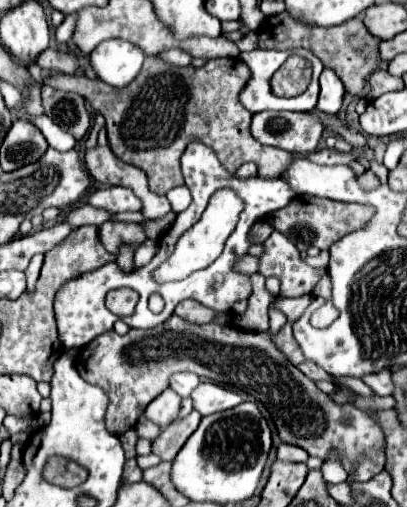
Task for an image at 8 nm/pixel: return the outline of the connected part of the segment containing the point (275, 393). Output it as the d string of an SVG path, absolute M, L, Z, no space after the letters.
M271 306L269 332L243 332L233 326L191 324L173 314L155 328L131 328L125 336L111 330L97 336L91 344L87 344L87 352L85 346L81 348L75 366L87 382L97 384L107 392L111 404L105 414L105 428L115 436L121 436L135 426L147 404L169 386L171 374L193 372L199 378L243 390L259 400L269 410L283 442L301 446L309 452L309 456L317 456L321 460L327 458L331 448L339 448L345 452L345 470L351 472L357 464L355 480L371 480L385 466L385 438L379 424L367 412L355 408L355 404L335 404L329 394L321 392L313 380L297 370L285 354L275 348L271 334L279 332L285 320L287 316Z

